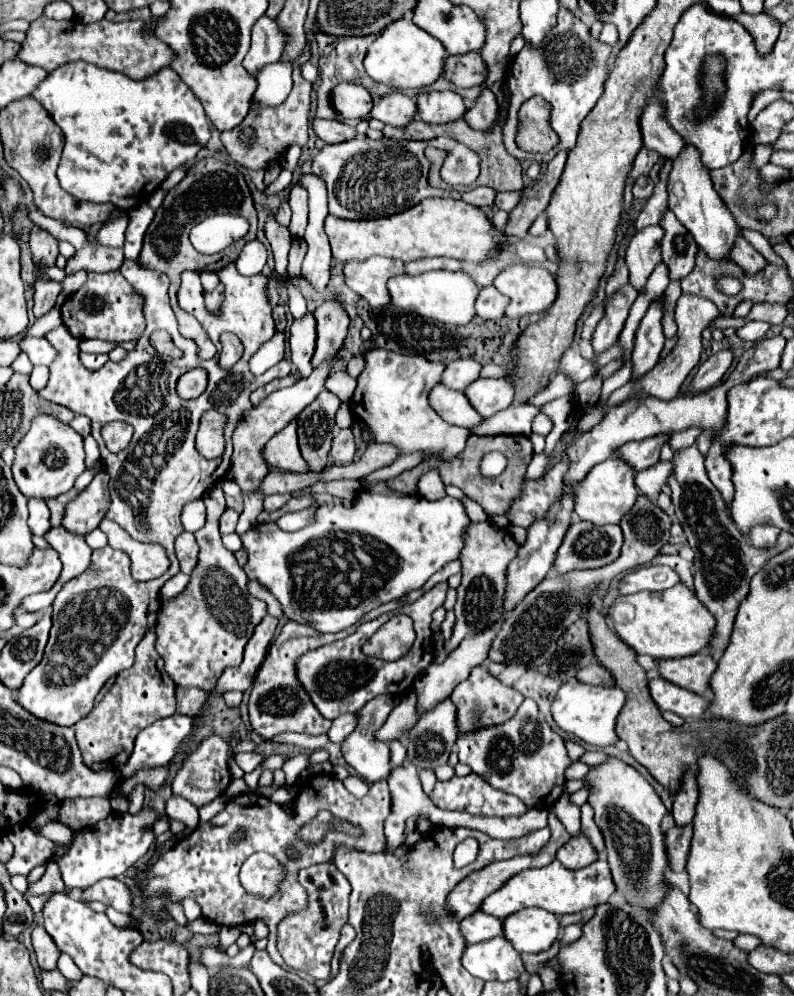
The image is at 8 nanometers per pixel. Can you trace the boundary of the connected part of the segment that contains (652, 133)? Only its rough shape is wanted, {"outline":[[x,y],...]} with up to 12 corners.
{"outline":[[656,94],[642,112],[644,146],[670,160],[684,140],[662,120]]}

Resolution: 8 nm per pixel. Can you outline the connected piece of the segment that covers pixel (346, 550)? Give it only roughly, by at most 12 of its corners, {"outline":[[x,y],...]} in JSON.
{"outline":[[364,490],[240,534],[290,620],[340,632],[458,560],[456,498]]}

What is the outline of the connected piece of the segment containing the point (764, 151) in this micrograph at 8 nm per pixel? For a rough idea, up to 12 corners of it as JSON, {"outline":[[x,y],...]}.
{"outline":[[754,146],[752,168],[758,170],[770,162],[772,146]]}

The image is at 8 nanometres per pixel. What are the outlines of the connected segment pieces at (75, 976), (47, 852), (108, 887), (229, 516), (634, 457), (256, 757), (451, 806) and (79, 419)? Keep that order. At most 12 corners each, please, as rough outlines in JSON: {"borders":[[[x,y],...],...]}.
{"borders":[[[62,952],[58,970],[68,980],[80,980],[76,964]],[[14,824],[6,836],[14,856],[10,876],[46,864],[58,848],[28,824]],[[116,878],[100,880],[80,898],[118,912],[134,908],[130,888]],[[226,510],[220,518],[220,532],[236,530],[238,512]],[[670,436],[624,444],[618,452],[634,470],[660,460],[660,448]],[[234,752],[244,772],[252,772],[264,760],[258,752]],[[476,774],[436,782],[442,810],[476,816],[522,816],[518,796]],[[76,416],[70,426],[80,434],[90,434],[90,420]]]}

